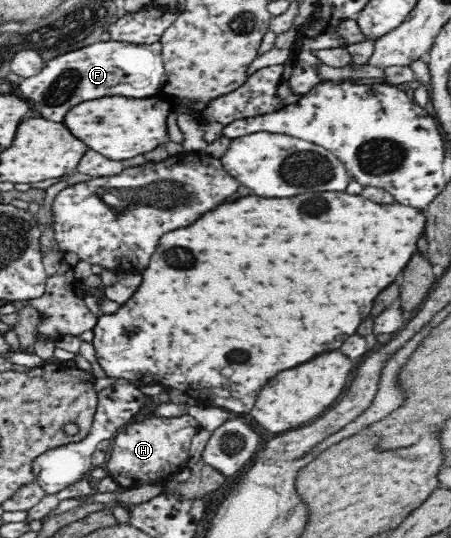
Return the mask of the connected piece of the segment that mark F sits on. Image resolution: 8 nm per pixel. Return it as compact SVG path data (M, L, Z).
M110 40L55 55L45 61L41 73L23 79L16 88L23 98L31 99L31 109L38 111L43 119L63 122L65 113L83 101L105 96L135 99L159 96L165 77L161 41L133 45Z

